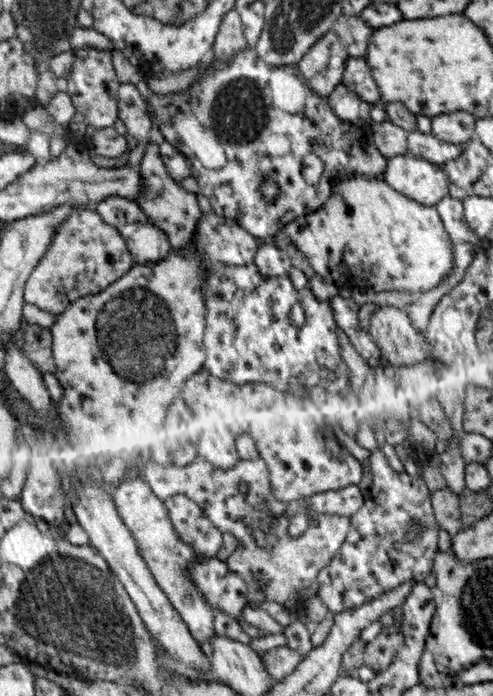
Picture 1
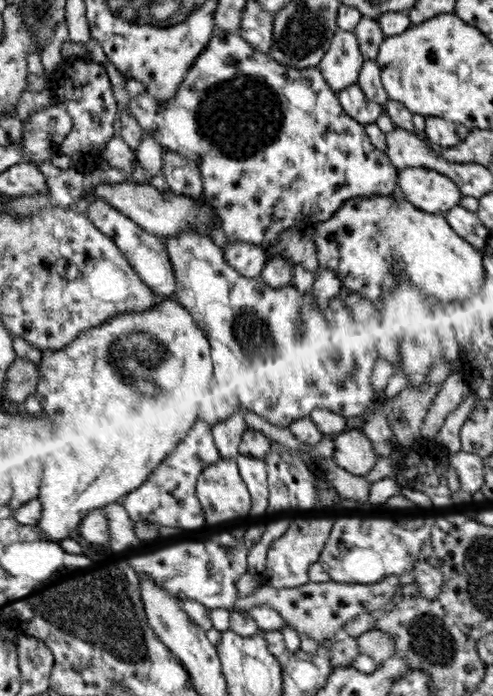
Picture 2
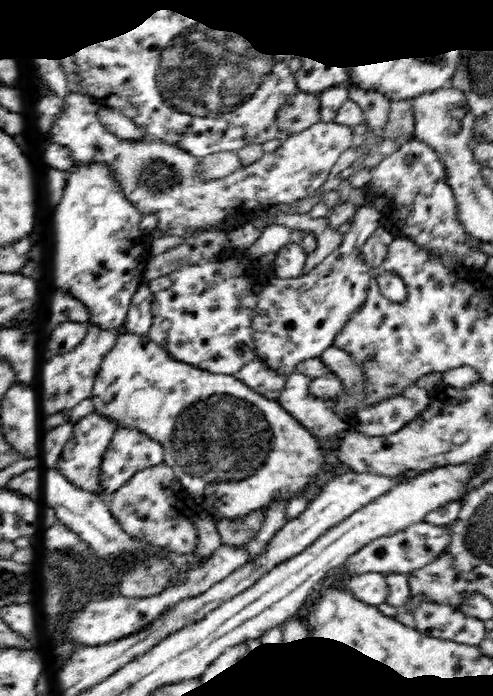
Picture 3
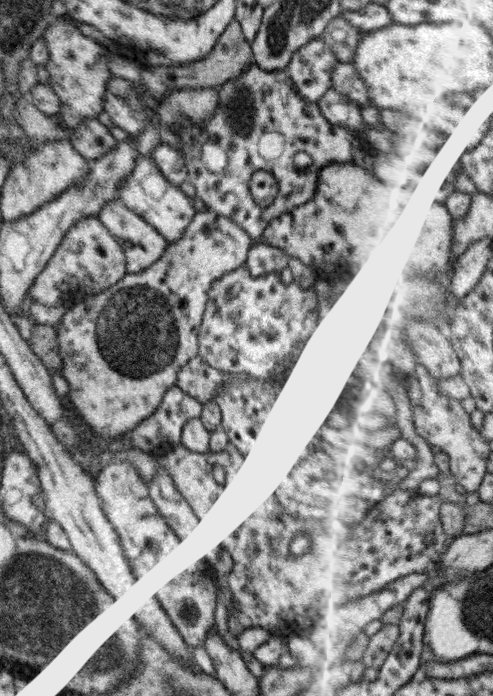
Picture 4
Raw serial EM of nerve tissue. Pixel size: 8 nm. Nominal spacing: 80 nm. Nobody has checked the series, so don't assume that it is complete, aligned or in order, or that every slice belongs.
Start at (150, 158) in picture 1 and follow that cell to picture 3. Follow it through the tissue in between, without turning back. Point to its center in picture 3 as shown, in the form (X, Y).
(81, 458)

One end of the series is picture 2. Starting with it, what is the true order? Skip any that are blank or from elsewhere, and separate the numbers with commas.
2, 1, 4, 3

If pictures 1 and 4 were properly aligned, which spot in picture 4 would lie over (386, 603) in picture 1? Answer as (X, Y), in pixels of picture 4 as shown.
(384, 605)

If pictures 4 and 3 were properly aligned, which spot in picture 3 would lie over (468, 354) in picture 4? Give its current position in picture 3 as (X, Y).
(212, 142)

